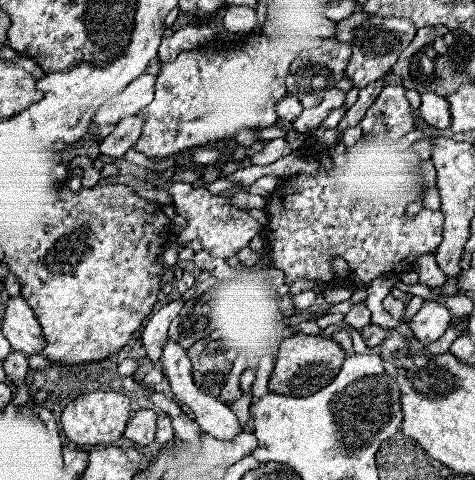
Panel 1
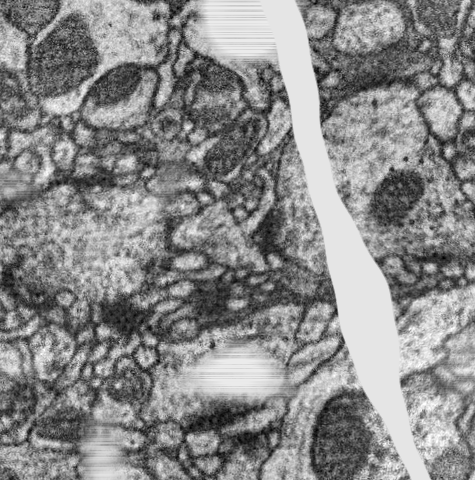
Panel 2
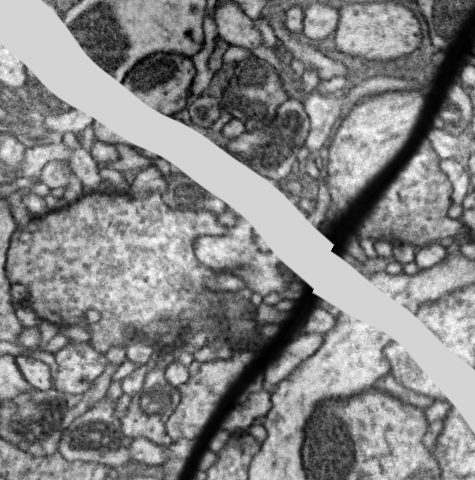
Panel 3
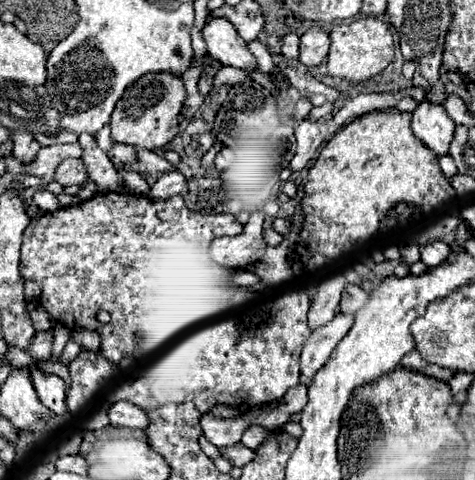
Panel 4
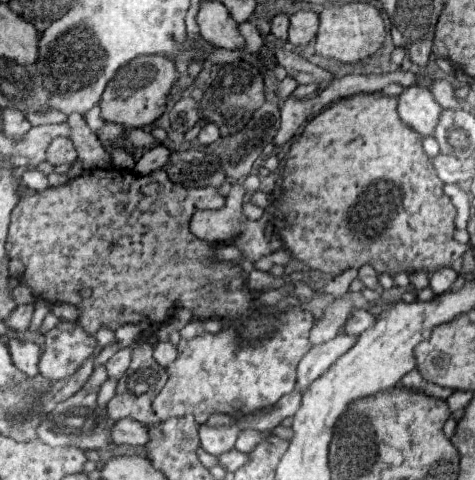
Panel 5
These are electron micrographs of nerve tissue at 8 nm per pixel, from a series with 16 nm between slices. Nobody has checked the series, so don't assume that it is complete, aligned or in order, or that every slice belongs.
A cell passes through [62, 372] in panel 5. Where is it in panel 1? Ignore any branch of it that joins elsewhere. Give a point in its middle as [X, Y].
[388, 118]

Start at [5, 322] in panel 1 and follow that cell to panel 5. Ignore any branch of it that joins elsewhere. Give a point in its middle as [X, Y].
[417, 108]

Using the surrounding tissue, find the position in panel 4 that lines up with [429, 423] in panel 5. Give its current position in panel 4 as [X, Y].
[432, 407]

